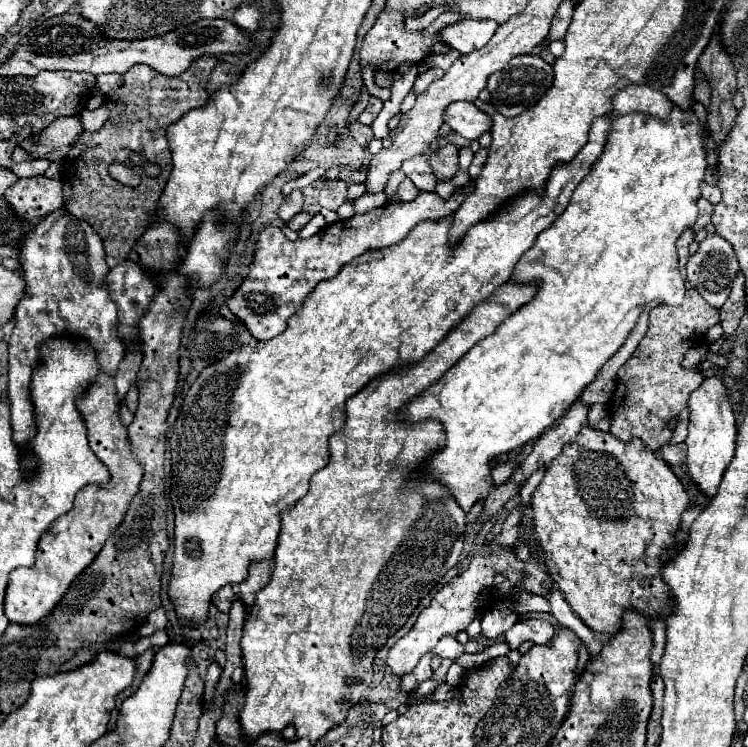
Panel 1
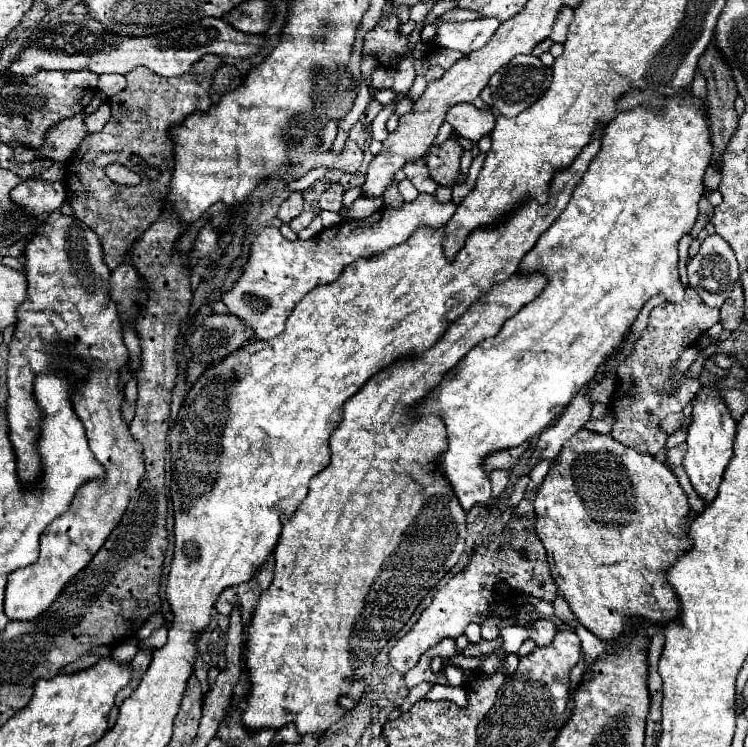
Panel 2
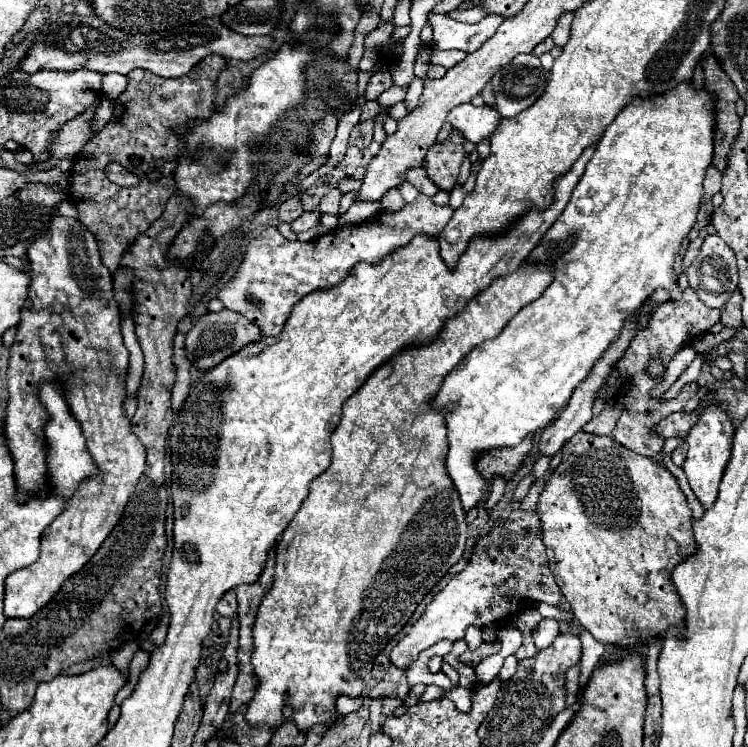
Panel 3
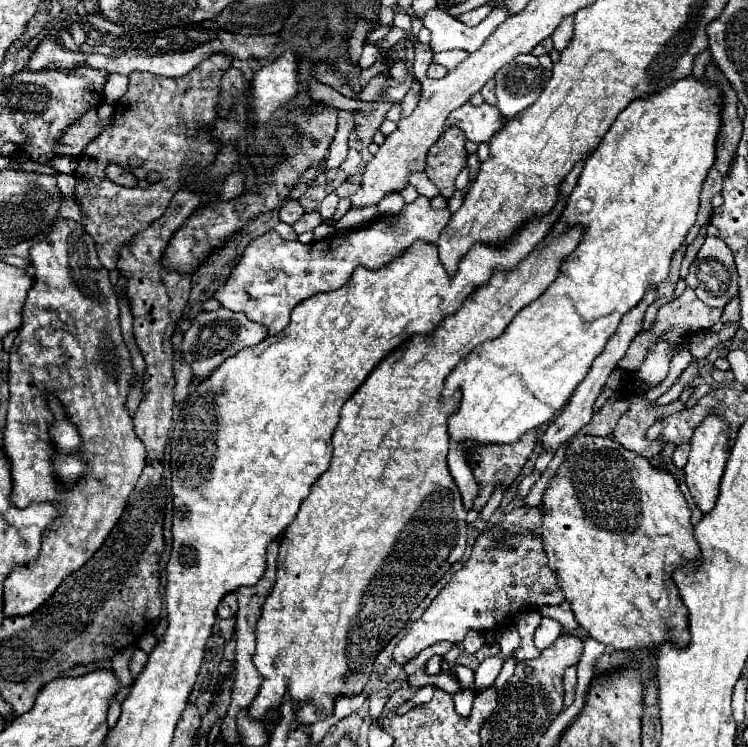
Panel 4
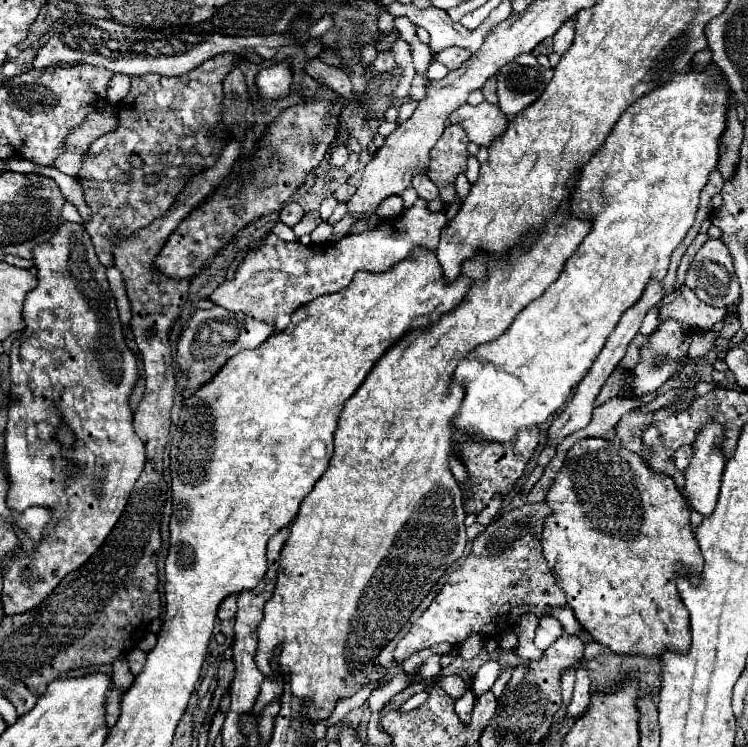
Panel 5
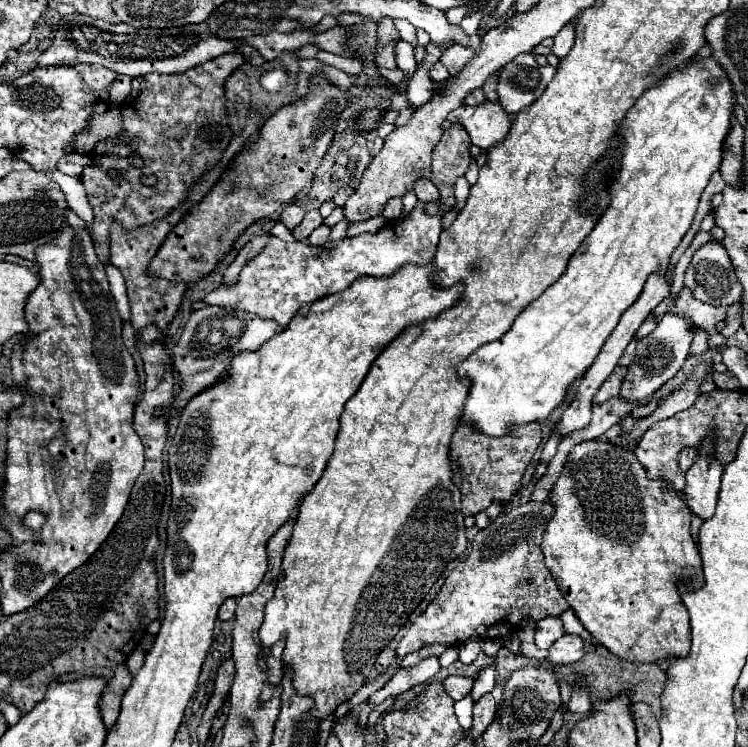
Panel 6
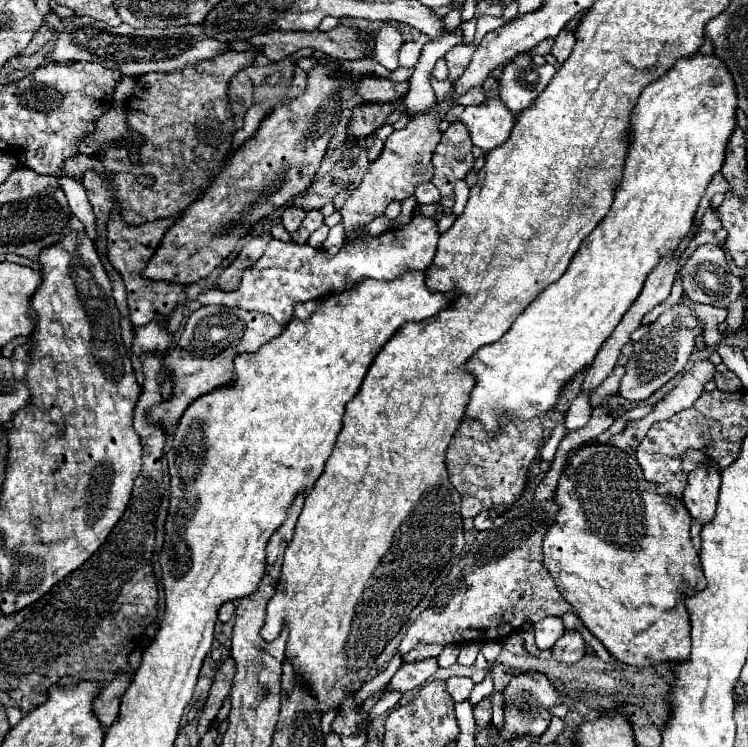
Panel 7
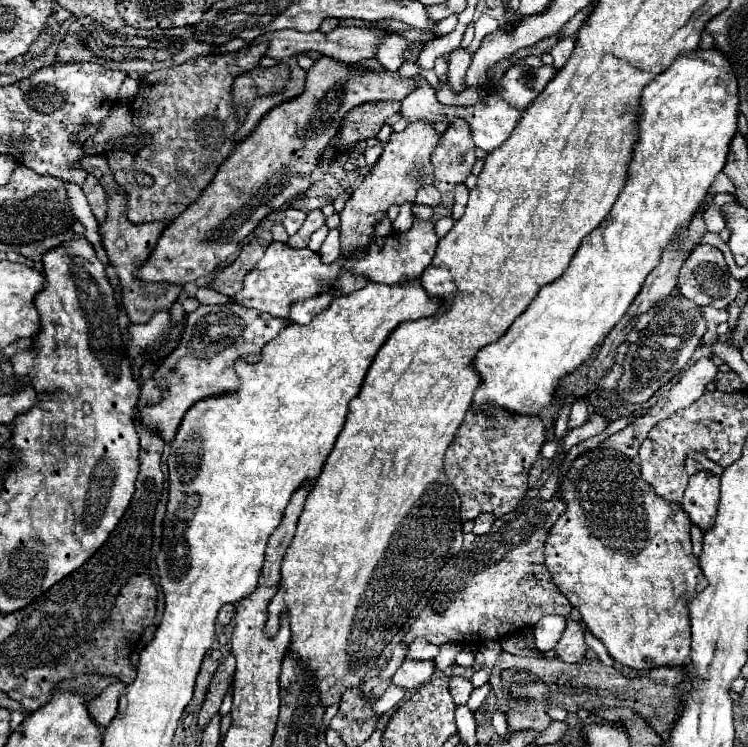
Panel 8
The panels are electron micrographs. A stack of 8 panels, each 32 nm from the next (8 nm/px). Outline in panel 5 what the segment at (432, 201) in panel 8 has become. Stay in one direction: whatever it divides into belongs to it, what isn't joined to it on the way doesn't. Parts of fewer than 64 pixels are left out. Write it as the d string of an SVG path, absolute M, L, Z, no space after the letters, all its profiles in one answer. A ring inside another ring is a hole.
M414 176L412 186L414 186L418 198L422 198L422 200L438 198L438 188L434 186L434 182L428 176Z

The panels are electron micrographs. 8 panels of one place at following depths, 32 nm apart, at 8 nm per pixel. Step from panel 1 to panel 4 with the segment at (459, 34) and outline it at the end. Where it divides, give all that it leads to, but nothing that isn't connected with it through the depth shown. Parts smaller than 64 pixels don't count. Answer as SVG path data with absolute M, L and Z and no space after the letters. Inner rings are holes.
M432 8L422 16L422 24L432 34L432 40L430 40L432 52L460 48L472 53L482 46L488 34L492 34L506 18L508 18L508 10L498 8L498 10L492 10L478 26L470 28L470 26L464 26L460 20L454 20L448 12Z

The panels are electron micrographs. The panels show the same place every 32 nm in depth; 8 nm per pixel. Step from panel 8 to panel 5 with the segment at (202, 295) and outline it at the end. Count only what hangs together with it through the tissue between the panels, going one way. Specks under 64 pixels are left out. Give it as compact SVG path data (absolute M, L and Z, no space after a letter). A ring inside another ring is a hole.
M418 198L418 202L404 210L396 220L382 220L382 224L378 224L374 230L344 236L336 244L304 246L302 242L284 242L276 234L268 234L260 248L248 252L234 280L218 286L208 300L230 312L244 312L256 320L274 324L280 332L290 324L290 316L296 312L296 308L318 296L340 292L352 282L356 272L388 272L388 268L394 268L394 264L410 258L414 248L436 250L444 224L446 214L430 212L426 202Z

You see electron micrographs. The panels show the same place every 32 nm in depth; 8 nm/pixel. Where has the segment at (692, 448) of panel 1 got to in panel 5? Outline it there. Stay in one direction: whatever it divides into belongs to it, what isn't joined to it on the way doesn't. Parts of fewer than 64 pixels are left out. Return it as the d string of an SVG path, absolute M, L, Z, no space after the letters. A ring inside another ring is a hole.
M716 422L706 424L706 428L698 434L696 444L692 446L694 448L694 458L690 460L690 466L684 472L686 474L686 486L684 486L686 500L688 500L690 508L696 510L698 514L702 514L704 518L714 512L718 492L720 492L720 478L722 478L722 472L724 472L724 466L726 466L726 460L720 452L722 438L724 438L724 428L720 424L716 424Z

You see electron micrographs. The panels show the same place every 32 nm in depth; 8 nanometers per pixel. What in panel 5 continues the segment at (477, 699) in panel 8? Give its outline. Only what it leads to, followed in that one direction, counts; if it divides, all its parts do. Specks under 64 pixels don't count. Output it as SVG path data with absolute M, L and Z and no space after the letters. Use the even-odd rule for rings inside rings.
M490 660L490 662L482 664L480 670L478 670L478 674L474 676L474 682L472 682L472 692L474 692L474 696L478 698L478 696L482 696L484 692L488 692L488 690L494 686L496 678L498 678L498 662L496 662L496 660Z

